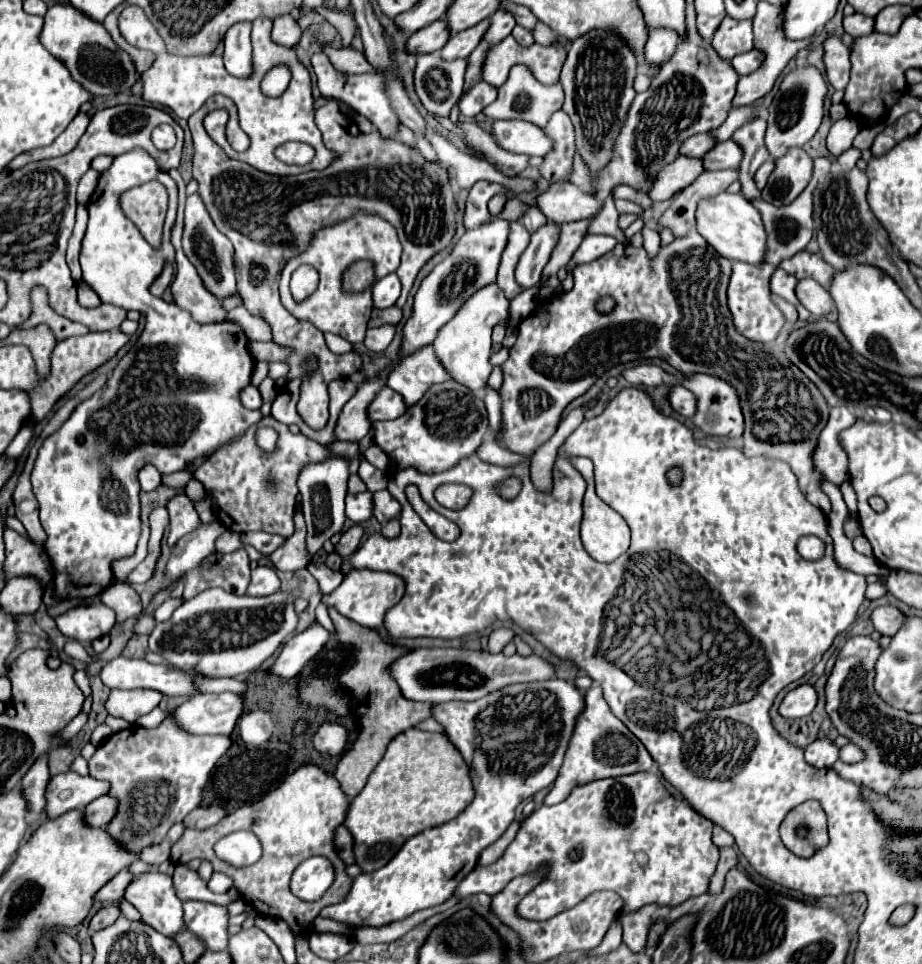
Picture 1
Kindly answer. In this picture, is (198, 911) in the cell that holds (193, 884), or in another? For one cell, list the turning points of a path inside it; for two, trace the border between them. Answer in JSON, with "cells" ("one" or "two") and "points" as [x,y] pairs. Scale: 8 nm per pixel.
{"cells":"two","points":[[183,903],[188,900],[195,900],[209,902],[212,904],[219,904],[228,907]]}

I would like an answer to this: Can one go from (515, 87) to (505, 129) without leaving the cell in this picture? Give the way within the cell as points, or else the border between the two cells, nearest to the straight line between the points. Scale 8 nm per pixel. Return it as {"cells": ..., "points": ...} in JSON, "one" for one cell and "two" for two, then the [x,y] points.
{"cells":"two","points":[[492,122],[498,120],[518,119],[525,120],[526,122],[532,122],[532,124],[536,124],[536,126],[540,126],[540,128],[544,129]]}

